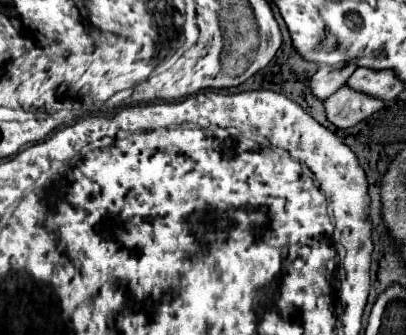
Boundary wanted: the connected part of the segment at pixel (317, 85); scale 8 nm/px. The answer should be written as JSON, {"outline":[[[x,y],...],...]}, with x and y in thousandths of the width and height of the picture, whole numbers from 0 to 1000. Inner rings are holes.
{"outline":[[[793,197],[768,233],[764,233],[764,275],[783,293],[783,299],[803,299],[813,293],[833,263],[842,263],[852,251],[852,239],[862,233],[862,221],[877,203],[813,203],[813,197]]]}

